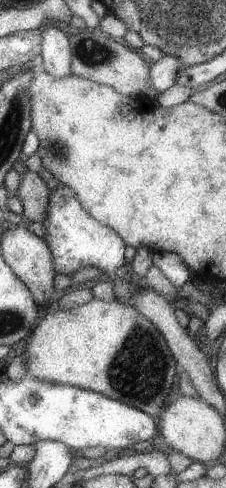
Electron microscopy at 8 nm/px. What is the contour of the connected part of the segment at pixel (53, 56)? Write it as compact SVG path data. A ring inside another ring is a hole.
M45 28L41 32L41 53L37 59L39 68L46 74L55 77L70 76L69 62L71 54L69 40L57 28Z

